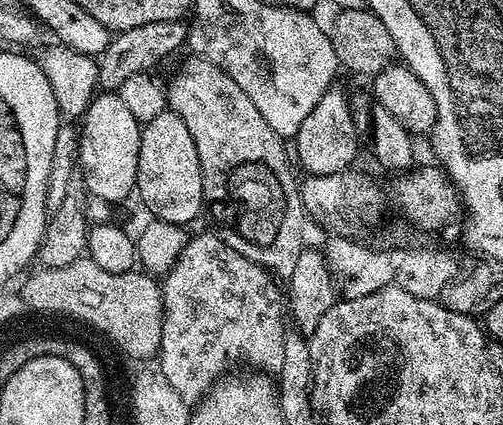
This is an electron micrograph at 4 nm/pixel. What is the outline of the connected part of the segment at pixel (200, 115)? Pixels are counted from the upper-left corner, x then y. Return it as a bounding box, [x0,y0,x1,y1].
[166,57,304,239]

